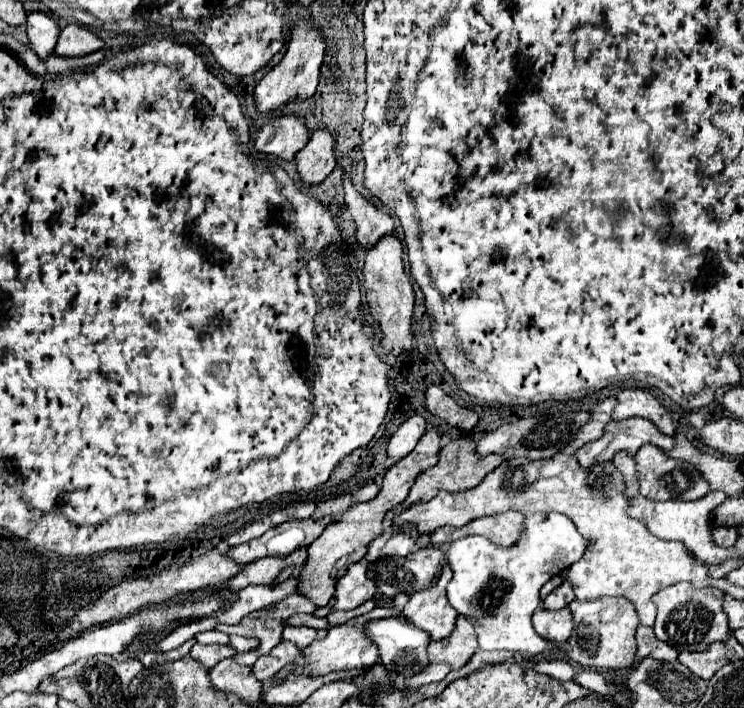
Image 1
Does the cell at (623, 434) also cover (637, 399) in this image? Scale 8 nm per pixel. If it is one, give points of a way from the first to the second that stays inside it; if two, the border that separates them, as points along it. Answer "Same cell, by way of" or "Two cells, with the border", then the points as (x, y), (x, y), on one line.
Two cells, with the border (613, 419), (623, 420), (640, 417), (652, 422), (662, 434), (674, 436)

